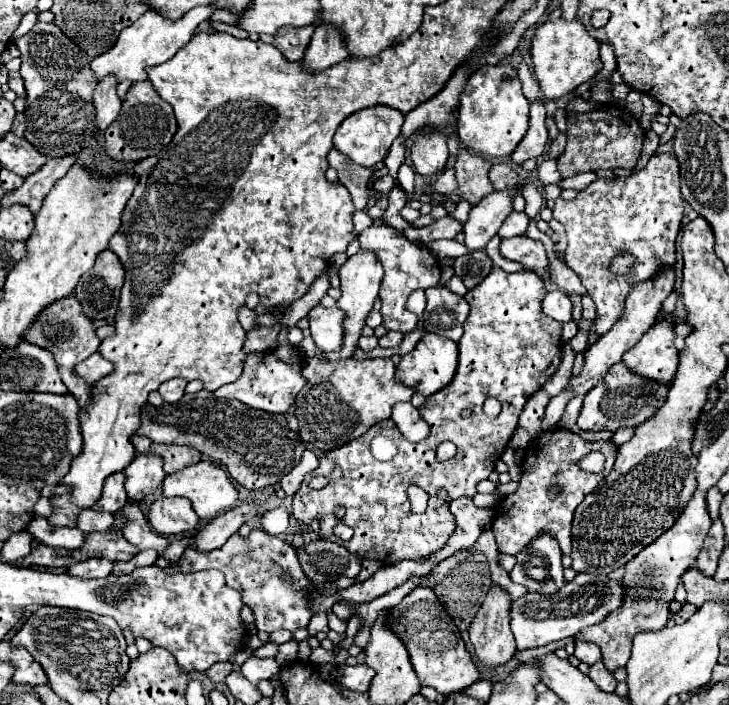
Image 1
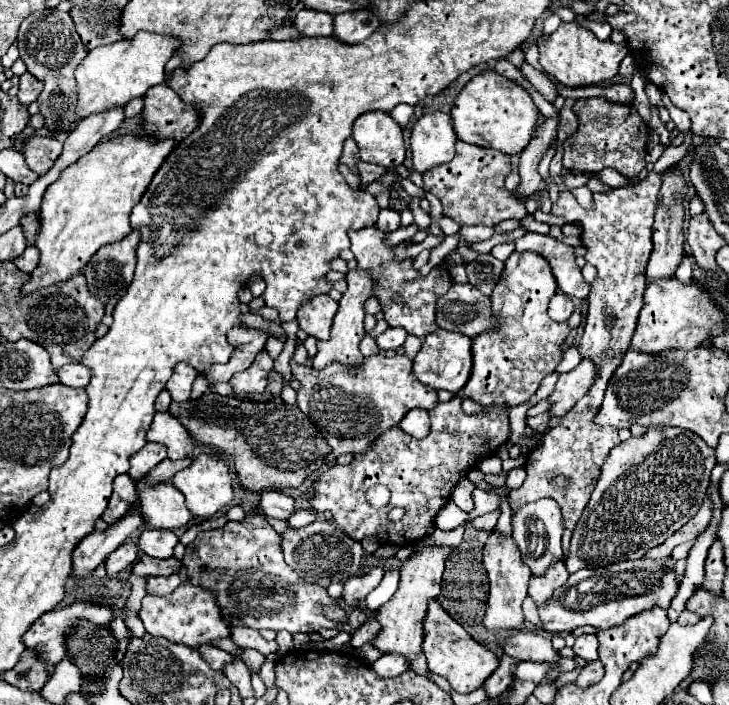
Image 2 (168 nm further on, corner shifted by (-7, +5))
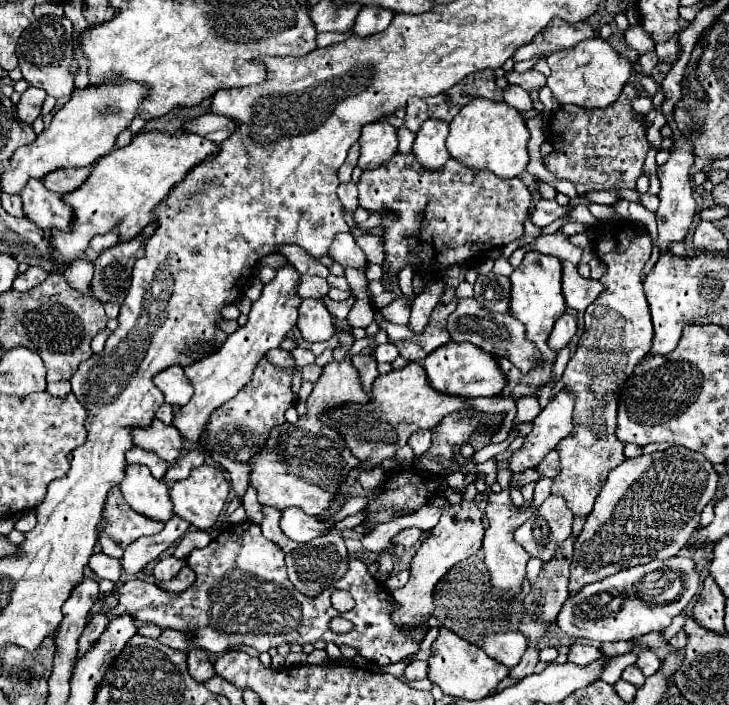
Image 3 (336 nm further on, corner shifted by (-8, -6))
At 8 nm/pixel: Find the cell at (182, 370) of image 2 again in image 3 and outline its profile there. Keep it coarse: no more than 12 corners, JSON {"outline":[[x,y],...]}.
{"outline":[[173,365],[155,375],[165,401],[183,407],[193,395],[183,367]]}

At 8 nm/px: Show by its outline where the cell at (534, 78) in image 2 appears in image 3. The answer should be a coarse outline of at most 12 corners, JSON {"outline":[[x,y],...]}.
{"outline":[[529,69],[525,73],[511,71],[505,75],[509,85],[525,91],[539,91],[545,75]]}

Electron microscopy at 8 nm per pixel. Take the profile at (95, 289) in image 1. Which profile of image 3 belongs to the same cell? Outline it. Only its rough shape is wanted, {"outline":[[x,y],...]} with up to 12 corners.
{"outline":[[151,223],[135,239],[95,259],[91,295],[123,303],[133,263],[145,253]]}

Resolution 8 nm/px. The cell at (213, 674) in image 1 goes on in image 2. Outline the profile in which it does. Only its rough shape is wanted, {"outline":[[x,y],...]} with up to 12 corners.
{"outline":[[202,644],[198,652],[206,664],[214,670],[224,668],[226,662],[232,662],[232,654],[224,650]]}

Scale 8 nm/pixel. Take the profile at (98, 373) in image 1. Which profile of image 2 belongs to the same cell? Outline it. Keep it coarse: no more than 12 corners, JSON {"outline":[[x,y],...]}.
{"outline":[[82,364],[56,370],[60,384],[84,388],[90,382],[90,370]]}

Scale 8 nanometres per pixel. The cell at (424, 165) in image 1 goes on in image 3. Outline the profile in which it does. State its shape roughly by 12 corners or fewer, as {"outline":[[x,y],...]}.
{"outline":[[429,119],[415,135],[413,155],[429,171],[451,159],[449,123]]}

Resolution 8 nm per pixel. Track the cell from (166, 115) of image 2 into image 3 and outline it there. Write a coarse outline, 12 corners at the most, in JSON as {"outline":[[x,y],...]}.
{"outline":[[213,113],[187,119],[185,133],[197,133],[217,145],[237,123]]}

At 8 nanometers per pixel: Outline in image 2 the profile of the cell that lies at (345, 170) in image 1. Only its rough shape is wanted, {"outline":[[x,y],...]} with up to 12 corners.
{"outline":[[352,138],[344,142],[340,162],[356,168],[358,148]]}

